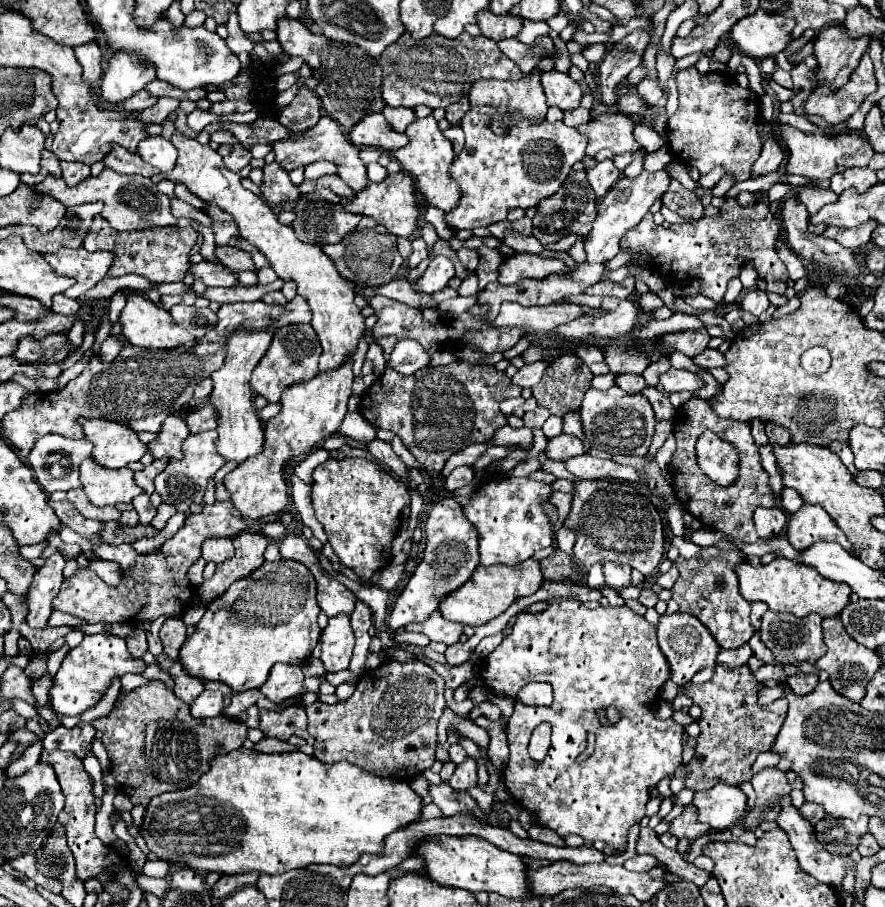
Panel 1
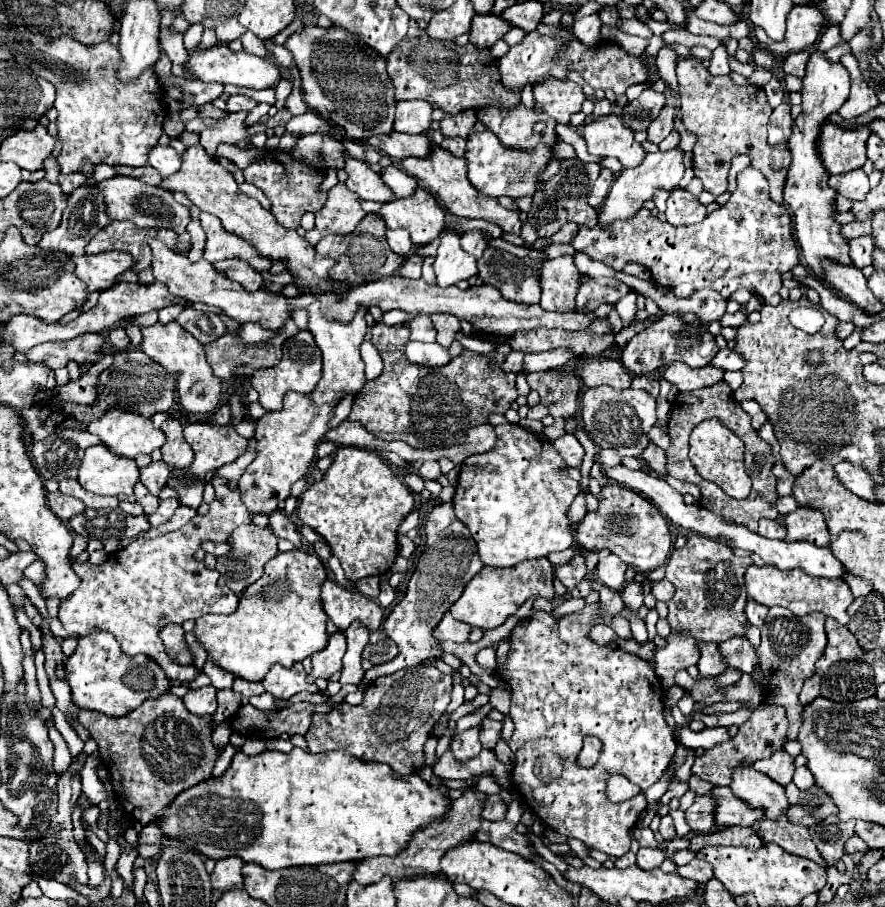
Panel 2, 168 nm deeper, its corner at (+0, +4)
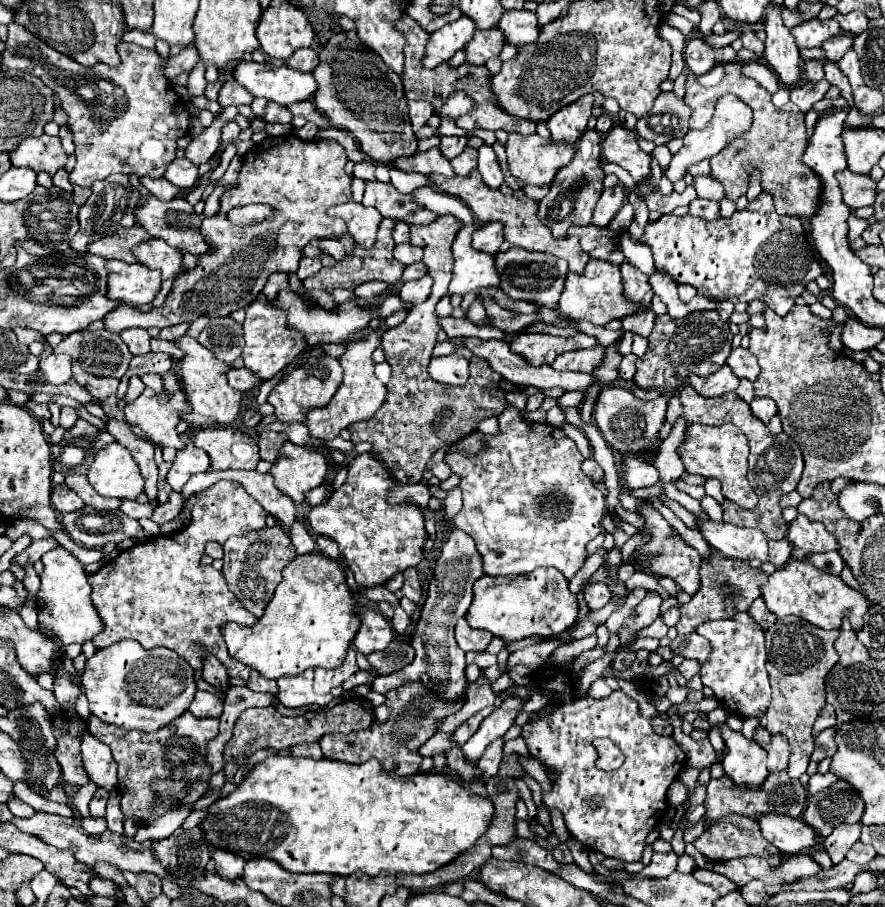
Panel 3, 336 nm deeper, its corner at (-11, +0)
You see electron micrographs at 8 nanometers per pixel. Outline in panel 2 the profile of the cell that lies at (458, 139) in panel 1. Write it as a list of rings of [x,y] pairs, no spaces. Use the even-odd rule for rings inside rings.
[[[445,138],[439,144],[443,150],[449,150],[453,156],[463,156],[465,154],[465,138]]]

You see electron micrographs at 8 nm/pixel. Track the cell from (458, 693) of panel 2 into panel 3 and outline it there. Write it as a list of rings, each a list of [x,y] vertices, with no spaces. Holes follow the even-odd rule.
[[[436,732],[436,734],[434,734],[434,736],[420,748],[420,754],[422,754],[422,756],[446,754],[452,746],[454,746],[454,742],[452,742],[452,734],[448,734],[448,732]]]

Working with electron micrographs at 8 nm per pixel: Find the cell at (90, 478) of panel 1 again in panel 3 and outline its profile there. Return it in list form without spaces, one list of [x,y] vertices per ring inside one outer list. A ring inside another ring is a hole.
[[[118,442],[104,446],[96,454],[88,470],[88,480],[104,498],[136,500],[144,492],[144,480],[136,462]]]

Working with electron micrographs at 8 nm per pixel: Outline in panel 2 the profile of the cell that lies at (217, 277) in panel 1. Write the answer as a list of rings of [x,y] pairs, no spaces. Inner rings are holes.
[[[221,260],[215,262],[215,268],[229,280],[239,282],[245,290],[259,290],[263,286],[263,276],[243,260]]]

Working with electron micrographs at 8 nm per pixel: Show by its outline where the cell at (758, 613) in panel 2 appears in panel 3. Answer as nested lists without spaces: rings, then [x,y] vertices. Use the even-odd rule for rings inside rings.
[[[756,598],[756,602],[752,602],[752,606],[748,608],[748,614],[762,626],[762,628],[770,628],[776,622],[776,616],[766,608],[762,598]]]

